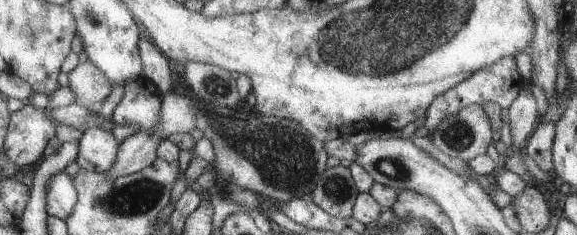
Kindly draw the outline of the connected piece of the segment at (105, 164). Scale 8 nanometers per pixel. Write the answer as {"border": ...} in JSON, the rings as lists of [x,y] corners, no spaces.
{"border":[[[89,128],[78,141],[76,162],[88,172],[108,172],[116,162],[119,141],[111,131]]]}

